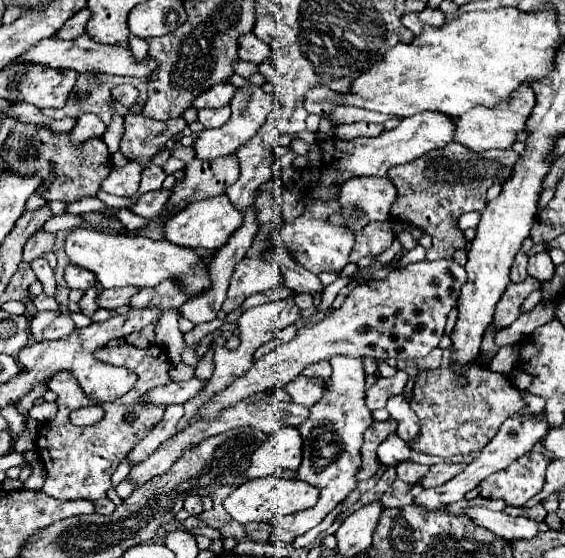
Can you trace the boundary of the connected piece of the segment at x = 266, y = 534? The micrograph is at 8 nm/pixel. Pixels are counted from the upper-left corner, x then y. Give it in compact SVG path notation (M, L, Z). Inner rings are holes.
M268 522L244 524L244 534L254 542L268 542L270 540L270 524Z

